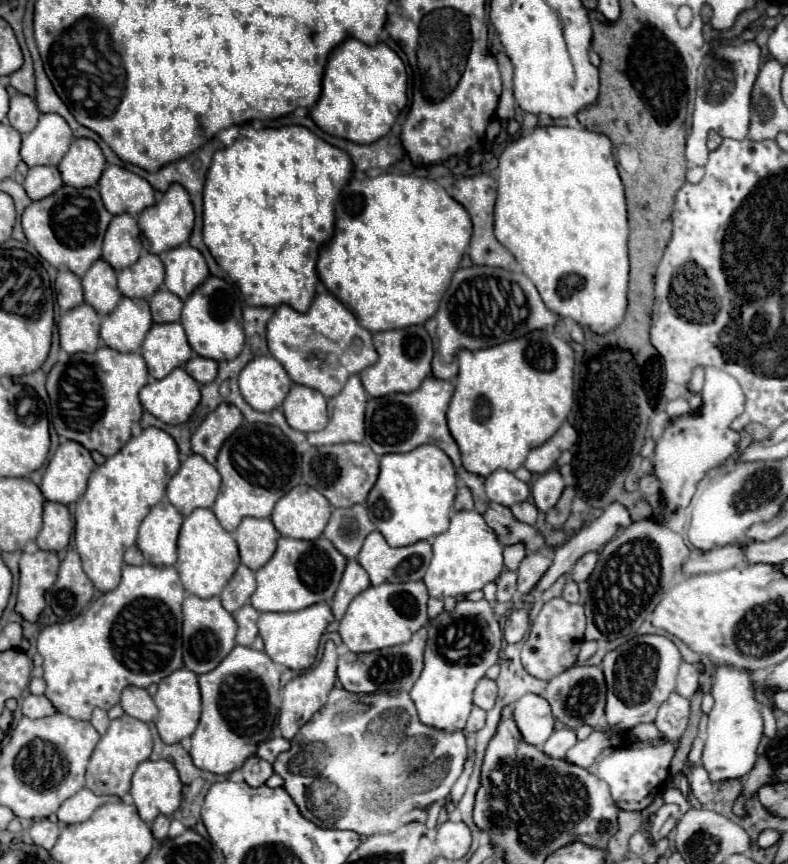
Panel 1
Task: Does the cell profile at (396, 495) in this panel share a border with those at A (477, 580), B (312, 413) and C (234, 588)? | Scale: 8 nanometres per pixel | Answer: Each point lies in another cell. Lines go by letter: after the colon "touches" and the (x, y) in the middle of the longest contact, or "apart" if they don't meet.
A: touches (446, 529)
B: apart
C: apart

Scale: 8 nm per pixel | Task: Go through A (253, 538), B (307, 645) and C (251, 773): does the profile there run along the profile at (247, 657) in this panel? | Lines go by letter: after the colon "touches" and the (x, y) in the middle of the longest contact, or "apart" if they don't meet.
A: apart
B: touches (270, 657)
C: touches (245, 760)

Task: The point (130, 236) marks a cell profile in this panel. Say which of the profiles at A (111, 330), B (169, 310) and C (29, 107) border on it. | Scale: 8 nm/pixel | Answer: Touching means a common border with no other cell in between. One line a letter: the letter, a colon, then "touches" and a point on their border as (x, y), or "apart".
A: apart
B: apart
C: apart

